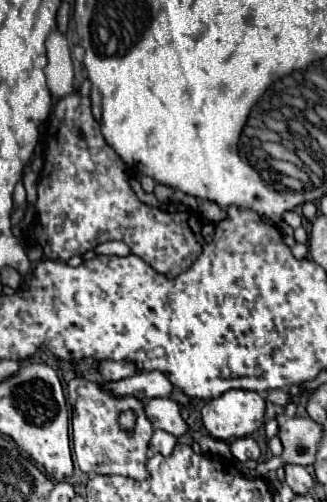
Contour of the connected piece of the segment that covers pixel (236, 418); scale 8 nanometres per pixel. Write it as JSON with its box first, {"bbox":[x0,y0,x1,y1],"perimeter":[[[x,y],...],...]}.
{"bbox":[202,390,266,440],"perimeter":[[[228,390],[202,408],[204,428],[218,440],[250,436],[264,424],[266,400],[258,392]]]}

